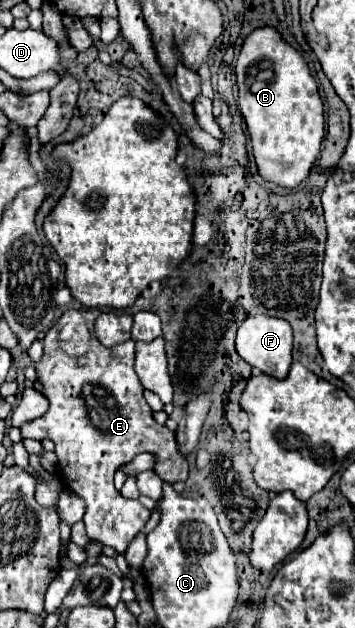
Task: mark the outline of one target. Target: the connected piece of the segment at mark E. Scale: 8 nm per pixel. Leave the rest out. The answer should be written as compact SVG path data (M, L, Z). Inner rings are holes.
M66 310L60 320L46 332L42 344L44 344L44 356L38 362L38 378L44 384L44 394L50 400L48 412L22 426L22 438L44 440L49 439L56 444L54 452L58 456L58 468L66 480L68 490L72 490L76 496L80 496L86 504L84 512L84 524L86 534L90 540L98 540L104 546L112 546L116 552L126 552L128 544L134 540L134 536L146 526L150 518L150 510L146 510L138 500L124 498L112 482L114 472L128 464L134 456L142 452L156 454L156 466L154 472L164 482L174 484L178 481L186 481L189 475L189 465L178 452L174 432L170 432L166 426L160 426L152 418L152 408L146 404L142 392L142 384L134 372L134 342L124 342L124 346L102 346L94 336L94 320L98 318L98 310Z

